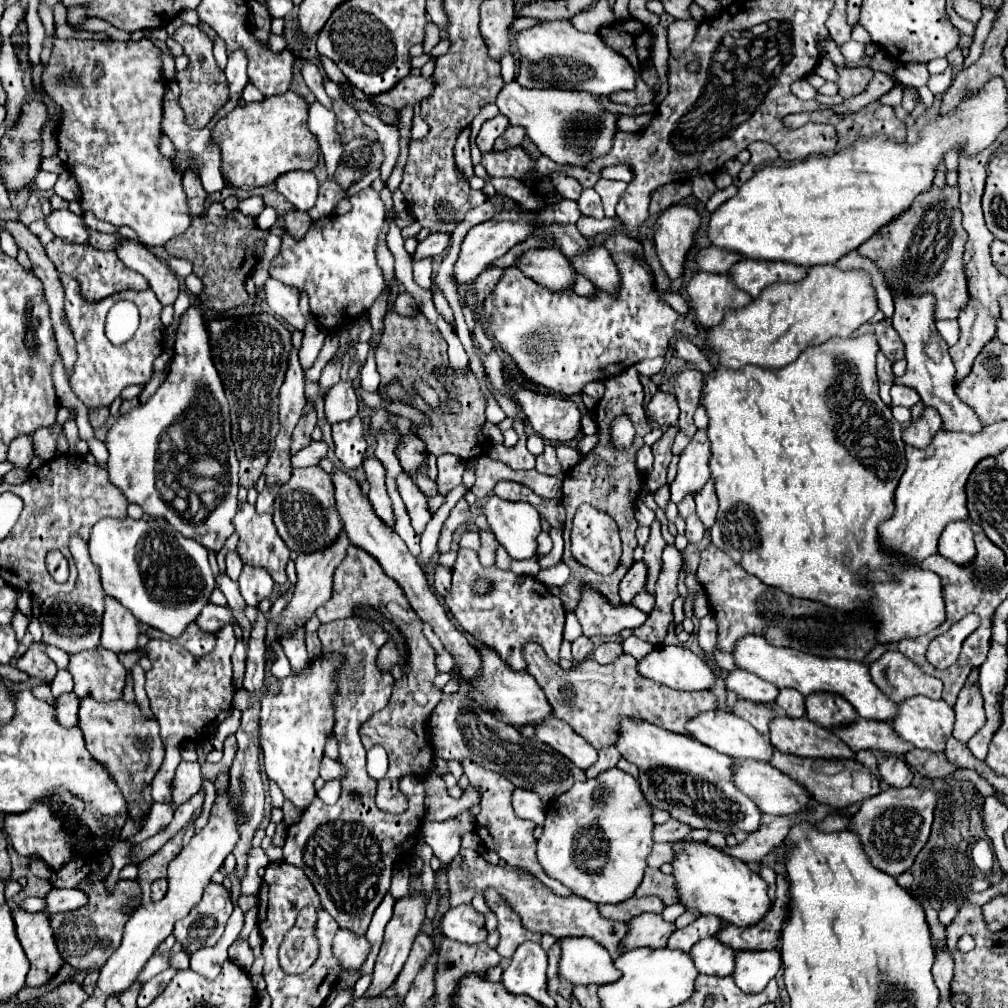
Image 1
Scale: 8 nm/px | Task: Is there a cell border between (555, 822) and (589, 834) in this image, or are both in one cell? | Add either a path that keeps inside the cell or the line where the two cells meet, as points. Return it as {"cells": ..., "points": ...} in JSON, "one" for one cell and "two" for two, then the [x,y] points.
{"cells":"one","points":[[572,824]]}

